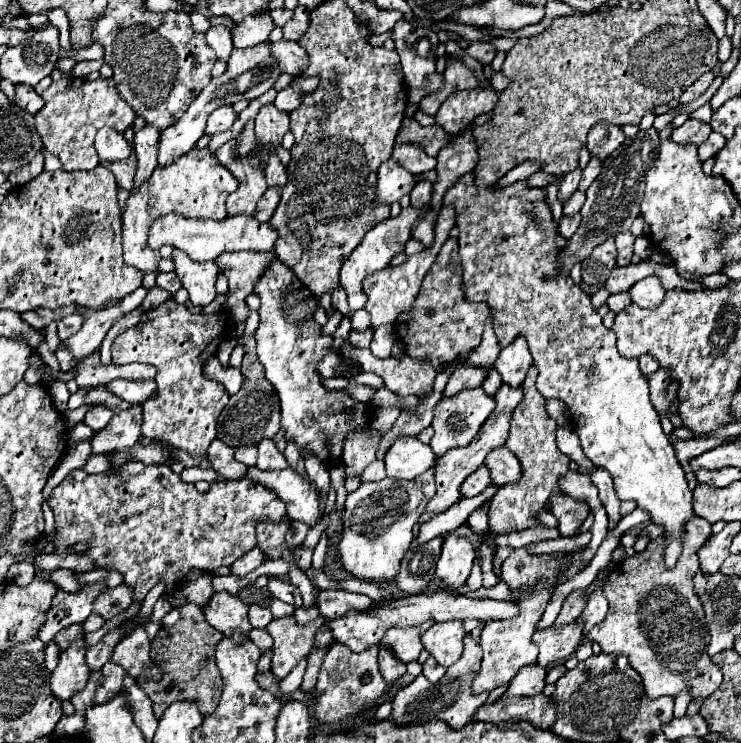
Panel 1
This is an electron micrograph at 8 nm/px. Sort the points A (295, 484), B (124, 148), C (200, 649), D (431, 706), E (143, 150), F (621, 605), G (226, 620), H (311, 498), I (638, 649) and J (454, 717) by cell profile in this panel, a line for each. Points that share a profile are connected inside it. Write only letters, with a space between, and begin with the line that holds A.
A H
B
C
D J
E
F I
G

